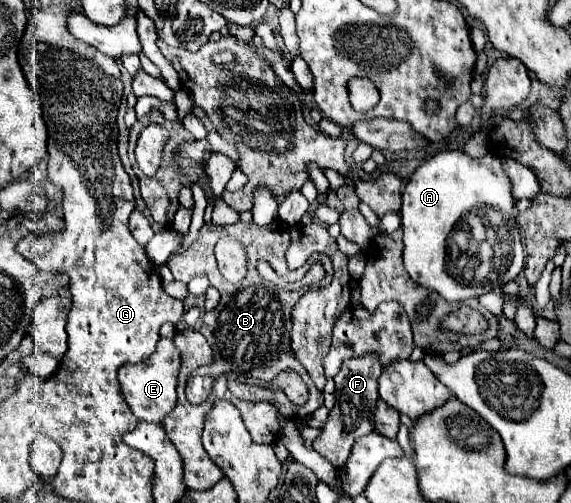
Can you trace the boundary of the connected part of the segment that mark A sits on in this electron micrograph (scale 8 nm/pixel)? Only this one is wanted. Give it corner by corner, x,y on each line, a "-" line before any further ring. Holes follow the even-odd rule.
460,150
440,152
416,168
403,190
400,210
403,262
410,278
420,286
438,292
448,302
478,298
514,280
526,264
526,252
520,240
518,224
512,216
514,198
510,190
512,186
502,170
502,160
494,154
486,154
484,158
470,158
-
474,208
490,208
490,220
482,216
482,224
486,228
484,256
468,258
464,264
456,264
452,260
450,272
446,254
448,234
454,230
458,216
472,212
-
474,288
478,288
478,292
474,292

